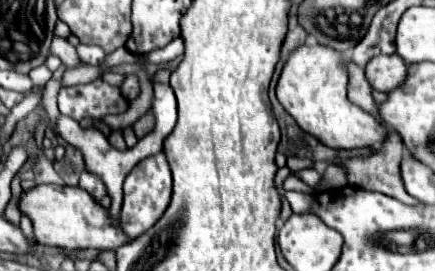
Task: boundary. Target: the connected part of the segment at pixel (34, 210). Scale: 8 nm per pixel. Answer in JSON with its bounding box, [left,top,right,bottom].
[19,184,129,250]

